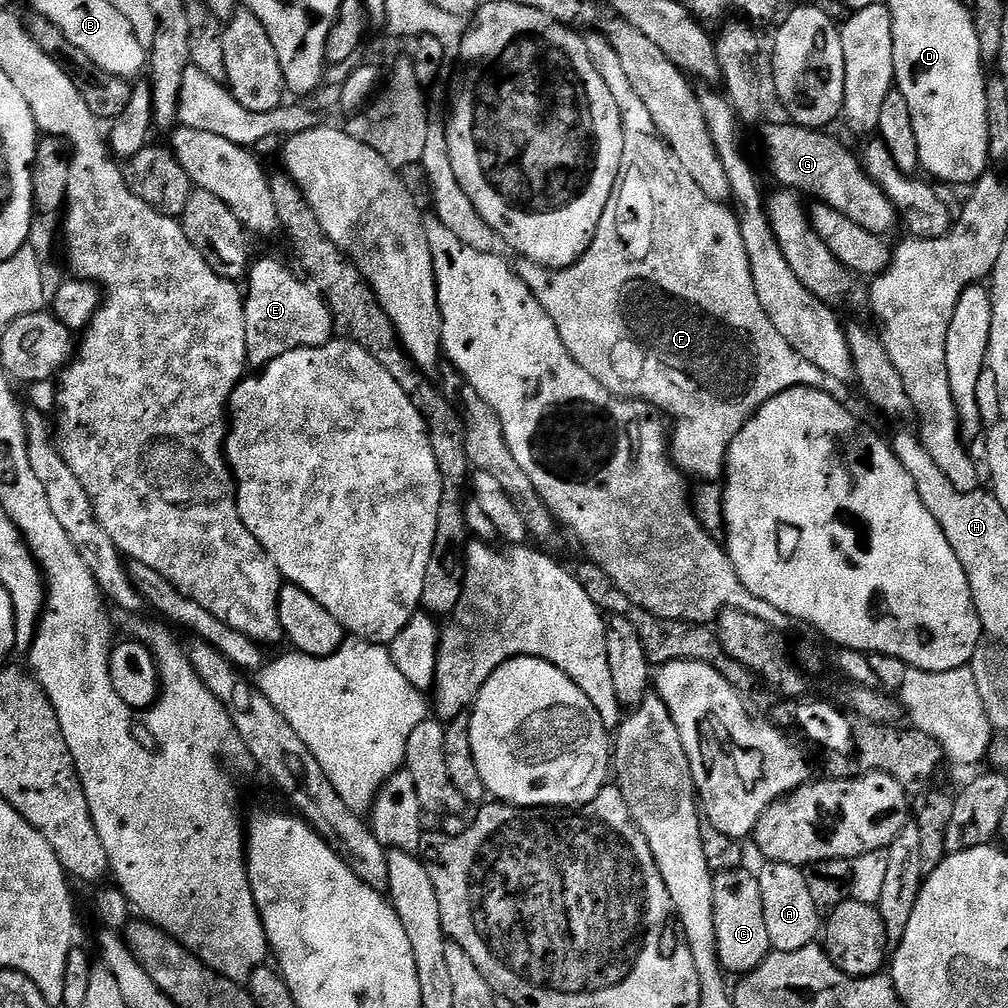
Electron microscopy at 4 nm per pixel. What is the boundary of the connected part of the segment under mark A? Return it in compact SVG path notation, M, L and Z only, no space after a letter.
M771 862L759 869L762 906L766 918L766 934L770 934L773 949L778 952L802 950L813 943L822 932L822 915L814 906L803 871L792 864L774 864Z

